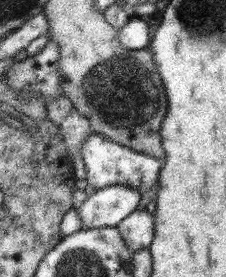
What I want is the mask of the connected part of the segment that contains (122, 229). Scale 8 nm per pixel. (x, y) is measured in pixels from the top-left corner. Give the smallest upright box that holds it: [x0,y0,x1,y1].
[117,209,154,253]

